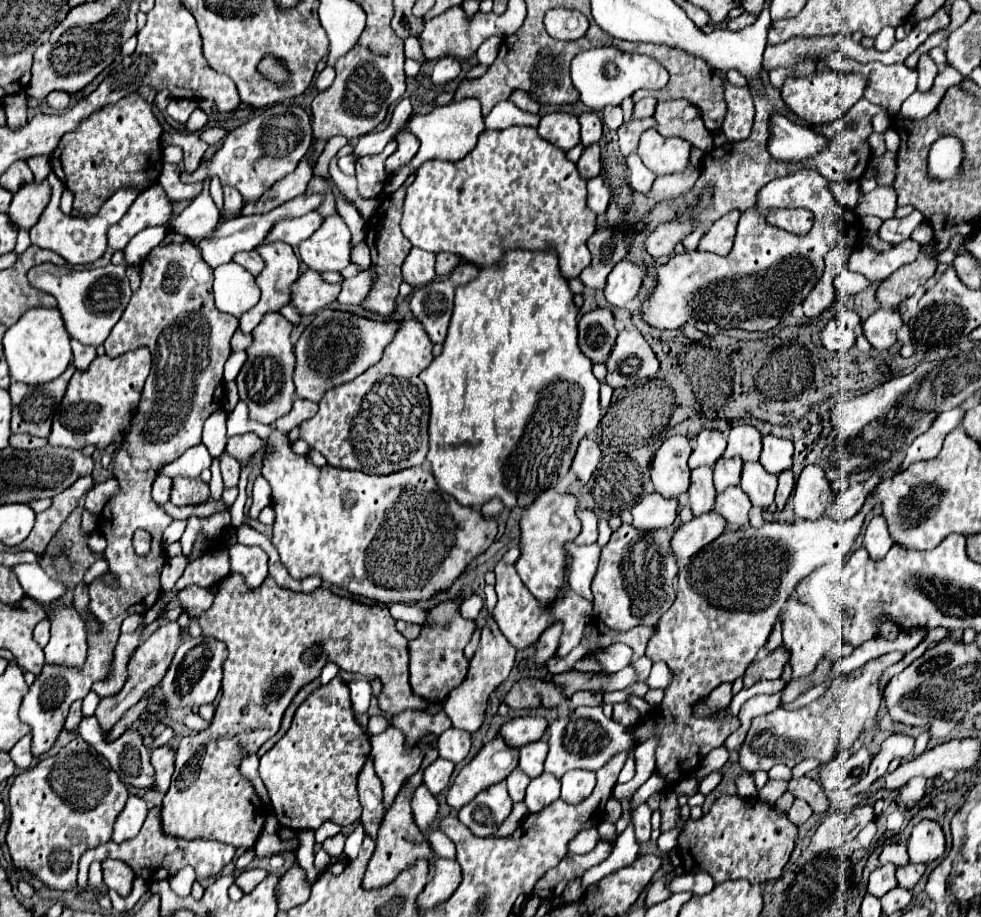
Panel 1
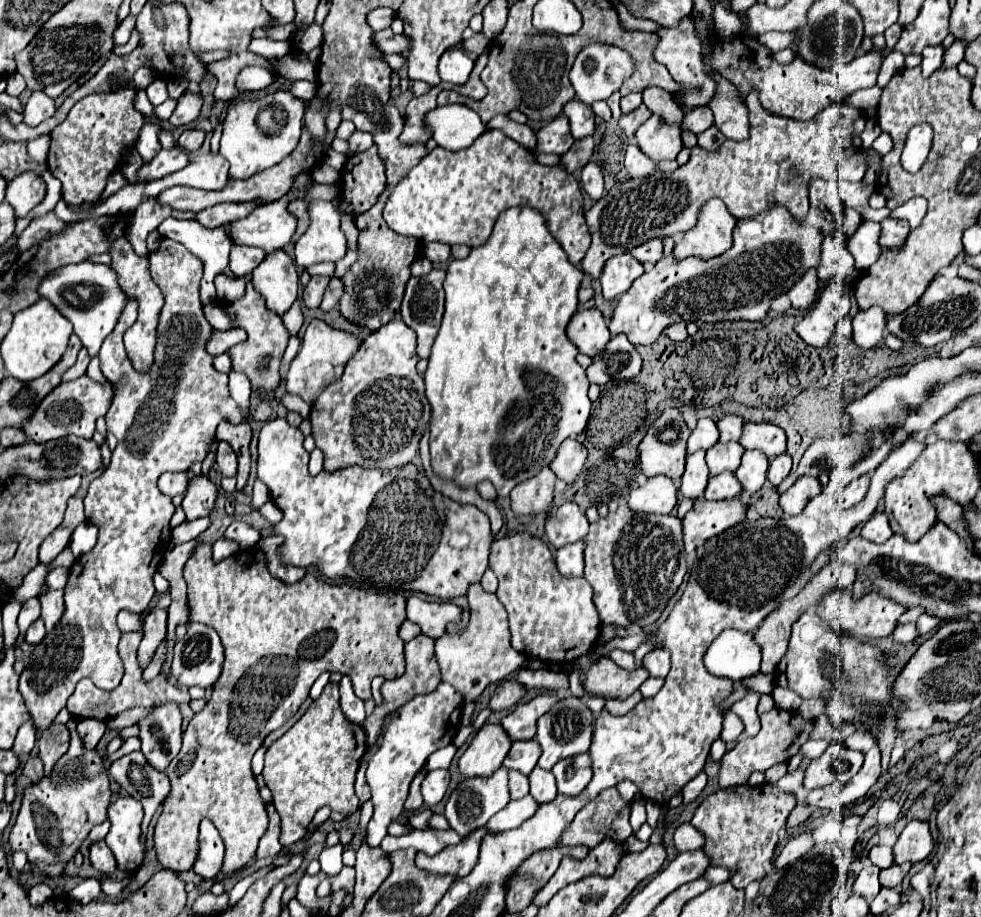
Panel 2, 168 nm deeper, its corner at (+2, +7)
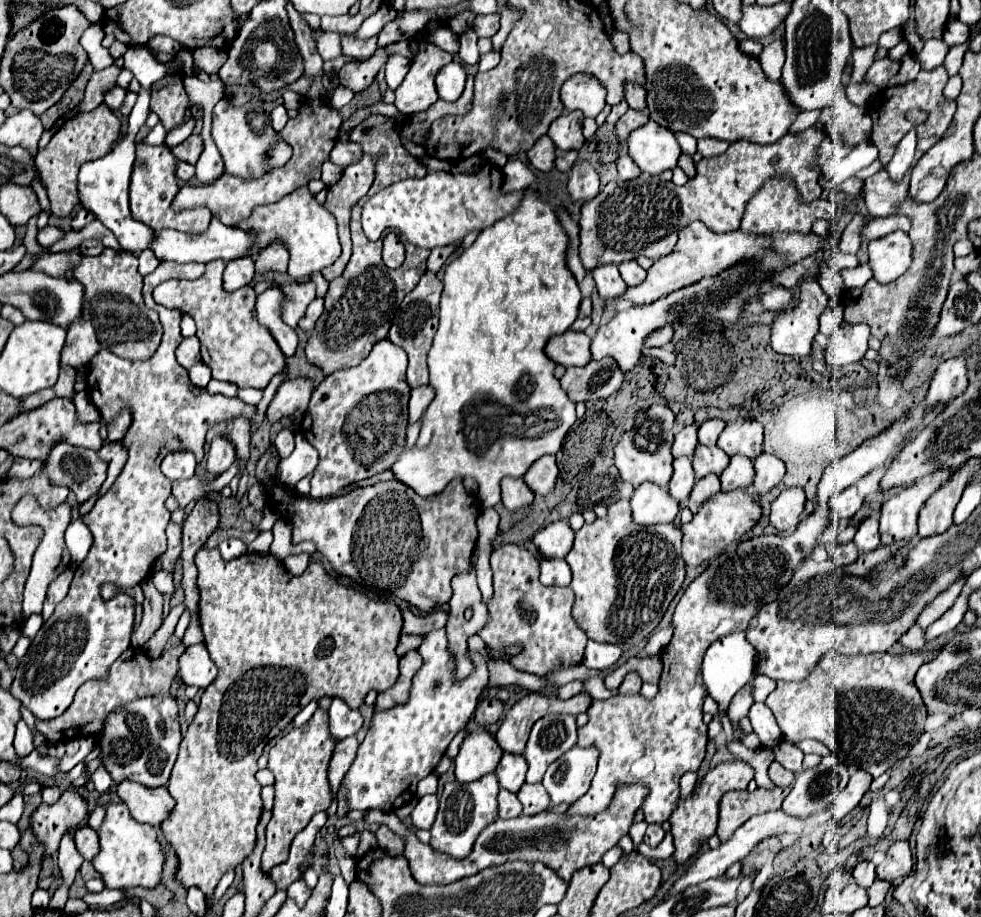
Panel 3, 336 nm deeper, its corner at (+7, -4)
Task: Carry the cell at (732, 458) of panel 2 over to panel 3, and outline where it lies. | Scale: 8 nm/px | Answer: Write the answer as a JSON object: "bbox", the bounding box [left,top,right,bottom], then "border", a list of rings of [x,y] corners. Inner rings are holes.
{"bbox":[693,446,729,476],"border":[[[697,446],[695,454],[693,454],[693,470],[695,476],[707,476],[709,472],[719,474],[725,470],[725,464],[729,462],[729,456],[725,452],[721,452],[717,446]]]}

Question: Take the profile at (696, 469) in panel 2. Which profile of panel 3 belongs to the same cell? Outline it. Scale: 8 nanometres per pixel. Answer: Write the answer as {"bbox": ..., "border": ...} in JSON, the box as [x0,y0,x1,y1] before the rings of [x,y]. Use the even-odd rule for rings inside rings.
{"bbox":[669,456,695,504],"border":[[[681,456],[673,460],[673,476],[669,482],[669,494],[679,500],[681,504],[685,504],[685,500],[689,498],[689,492],[693,490],[695,484],[695,472],[691,466],[691,460]]]}

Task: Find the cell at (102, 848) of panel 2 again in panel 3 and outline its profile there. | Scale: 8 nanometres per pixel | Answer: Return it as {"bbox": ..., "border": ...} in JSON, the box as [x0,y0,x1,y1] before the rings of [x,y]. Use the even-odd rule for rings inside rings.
{"bbox":[75,824,97,860],"border":[[[87,824],[79,826],[75,830],[75,846],[85,860],[91,860],[97,854],[97,832]]]}

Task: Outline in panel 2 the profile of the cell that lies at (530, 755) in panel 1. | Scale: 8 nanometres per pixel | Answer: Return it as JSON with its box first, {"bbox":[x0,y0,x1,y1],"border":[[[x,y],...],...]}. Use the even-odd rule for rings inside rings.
{"bbox":[504,739,542,775],"border":[[[534,739],[516,741],[516,743],[512,743],[512,749],[510,749],[508,757],[506,757],[504,767],[518,769],[524,775],[530,775],[530,771],[536,767],[540,755],[542,755],[542,749],[540,749],[538,741],[534,741]]]}

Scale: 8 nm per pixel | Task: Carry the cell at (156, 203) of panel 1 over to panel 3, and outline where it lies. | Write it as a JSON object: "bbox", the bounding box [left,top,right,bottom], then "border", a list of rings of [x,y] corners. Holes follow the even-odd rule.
{"bbox":[173,98,343,226],"border":[[[325,98],[305,100],[301,104],[301,108],[299,108],[297,118],[289,120],[285,124],[285,128],[279,132],[279,138],[285,140],[293,148],[293,156],[285,166],[273,168],[273,170],[265,172],[263,176],[259,176],[255,180],[241,180],[239,176],[223,174],[221,178],[217,178],[213,184],[207,184],[207,186],[187,186],[185,184],[179,190],[179,194],[175,196],[173,206],[177,210],[195,208],[195,206],[207,206],[213,214],[217,214],[221,218],[223,224],[235,226],[239,220],[249,218],[251,210],[257,204],[277,202],[283,196],[287,196],[293,190],[297,190],[299,186],[307,186],[309,180],[319,178],[321,164],[329,158],[329,154],[331,154],[331,150],[333,150],[333,146],[337,142],[337,134],[339,134],[341,122],[343,122],[341,110],[333,108],[331,102],[327,102]]]}

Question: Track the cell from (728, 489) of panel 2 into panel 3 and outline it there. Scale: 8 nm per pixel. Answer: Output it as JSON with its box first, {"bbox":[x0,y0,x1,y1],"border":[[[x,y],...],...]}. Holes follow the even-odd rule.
{"bbox":[687,474,721,514],"border":[[[715,474],[703,476],[701,480],[695,482],[695,486],[693,486],[691,494],[689,494],[689,500],[687,500],[687,508],[695,514],[695,512],[699,510],[699,506],[701,506],[709,496],[717,494],[719,490],[721,490],[721,486],[719,486],[719,476],[715,476]]]}

